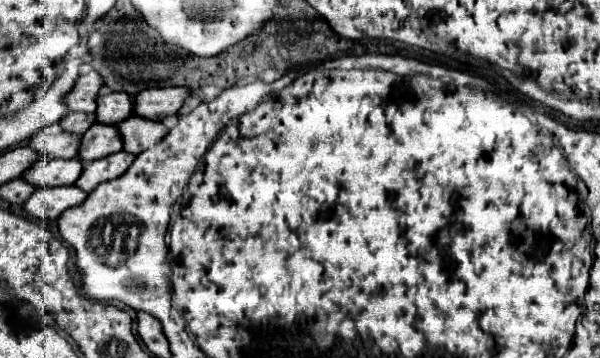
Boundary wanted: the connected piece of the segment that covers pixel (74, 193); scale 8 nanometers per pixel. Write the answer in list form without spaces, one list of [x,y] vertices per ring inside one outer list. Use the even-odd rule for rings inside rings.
[[[76,186],[36,188],[36,192],[24,202],[24,210],[42,220],[56,220],[64,210],[78,206],[84,200],[86,192]]]

